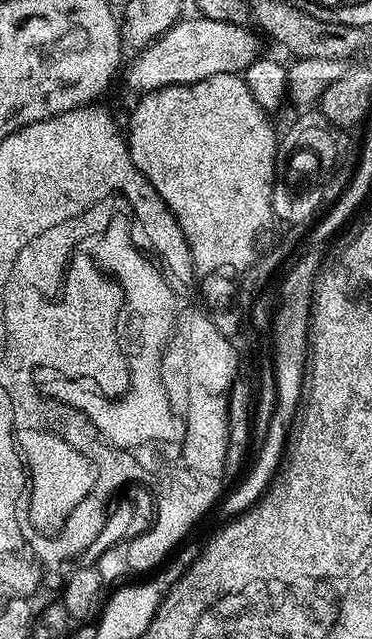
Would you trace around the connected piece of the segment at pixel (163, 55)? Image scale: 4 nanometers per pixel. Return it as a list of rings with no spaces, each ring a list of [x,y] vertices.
[[[202,16],[194,17],[184,17],[176,22],[150,46],[130,59],[127,82],[133,89],[150,92],[166,86],[187,86],[191,82],[200,82],[218,74],[239,74],[260,57],[260,35],[254,29]]]

